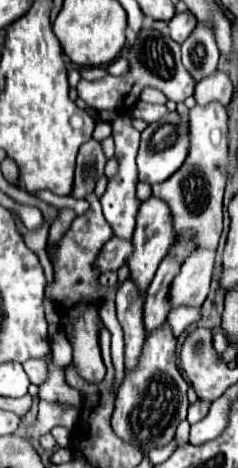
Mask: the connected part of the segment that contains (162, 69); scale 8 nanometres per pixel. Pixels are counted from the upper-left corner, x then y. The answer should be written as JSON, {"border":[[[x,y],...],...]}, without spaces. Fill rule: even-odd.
{"border":[[[144,28],[136,42],[128,46],[126,50],[126,58],[128,58],[128,72],[122,76],[104,76],[100,80],[80,80],[78,82],[78,92],[80,98],[90,104],[94,110],[102,112],[102,110],[116,110],[116,112],[124,112],[130,110],[138,98],[140,92],[144,88],[156,88],[160,92],[166,94],[168,100],[174,102],[184,102],[188,96],[194,94],[194,80],[190,78],[188,70],[182,66],[180,60],[180,44],[176,44],[172,38],[160,34],[154,28]]]}

